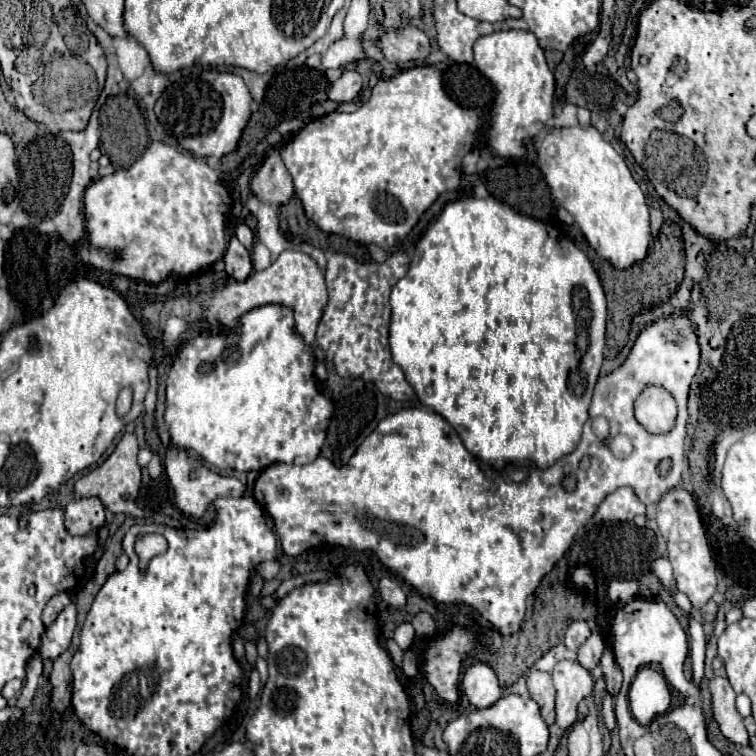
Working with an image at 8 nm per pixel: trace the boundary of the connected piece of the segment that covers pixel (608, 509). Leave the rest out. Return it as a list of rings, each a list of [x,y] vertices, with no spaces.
[[[619,488],[603,500],[595,514],[595,520],[627,522],[633,520],[637,514],[645,514],[645,504],[637,498],[631,488]]]

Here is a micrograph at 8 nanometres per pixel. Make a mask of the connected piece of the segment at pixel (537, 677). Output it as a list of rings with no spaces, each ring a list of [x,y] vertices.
[[[531,668],[527,672],[527,688],[531,698],[541,706],[543,718],[547,724],[555,722],[555,688],[549,672]]]

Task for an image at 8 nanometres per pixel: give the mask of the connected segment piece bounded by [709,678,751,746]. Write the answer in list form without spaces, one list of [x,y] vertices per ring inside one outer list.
[[[713,678],[709,682],[711,696],[713,696],[713,716],[723,732],[723,736],[741,746],[751,746],[749,732],[743,726],[743,718],[735,708],[735,692],[727,678]]]

